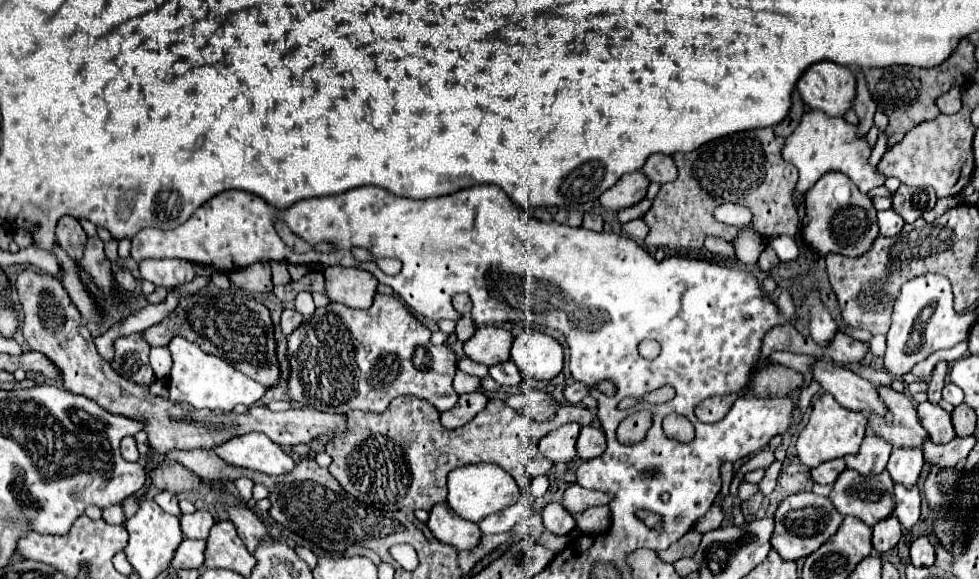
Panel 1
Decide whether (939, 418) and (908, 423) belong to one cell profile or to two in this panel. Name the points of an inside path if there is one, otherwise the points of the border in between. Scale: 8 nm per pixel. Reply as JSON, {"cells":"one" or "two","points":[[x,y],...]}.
{"cells":"two","points":[[916,409],[921,425],[923,425],[923,427],[929,432],[930,440]]}

